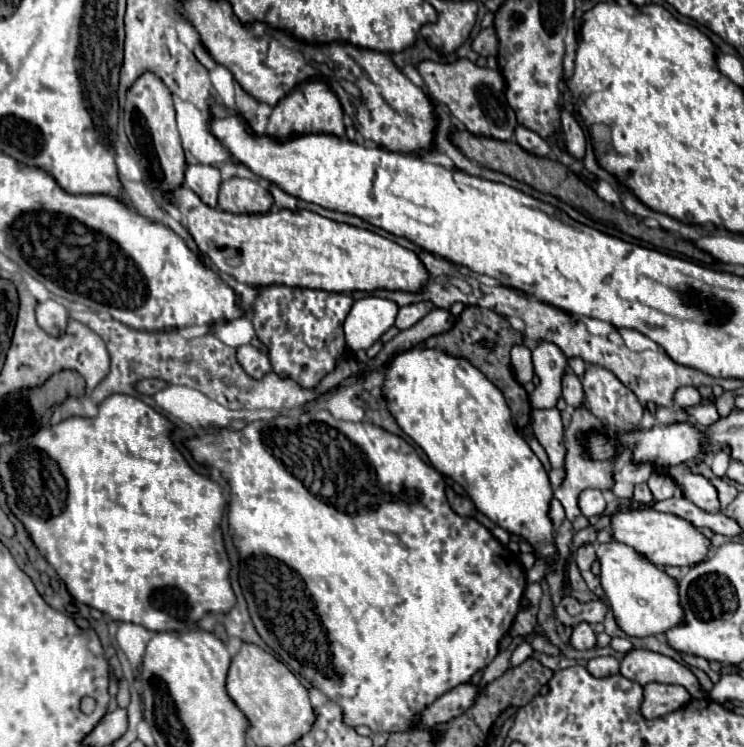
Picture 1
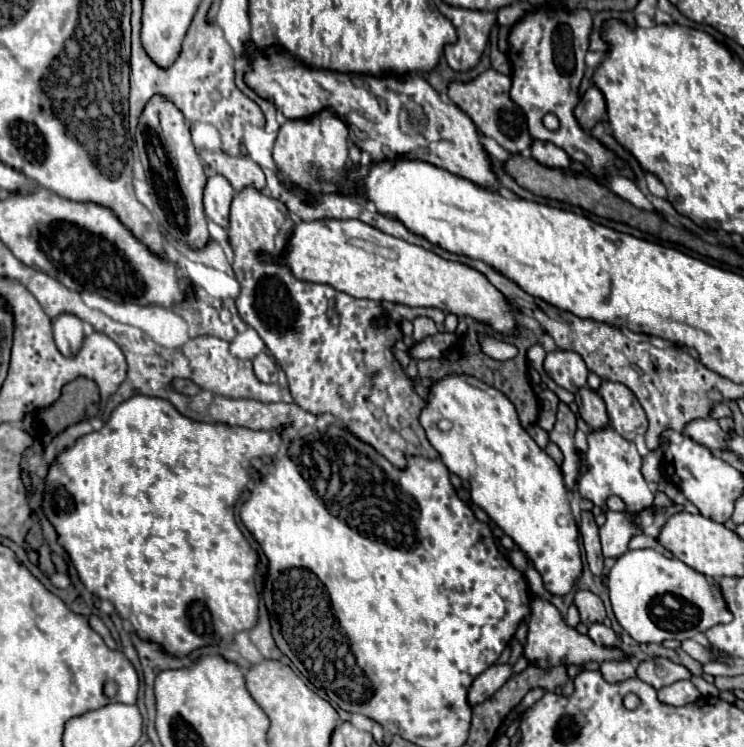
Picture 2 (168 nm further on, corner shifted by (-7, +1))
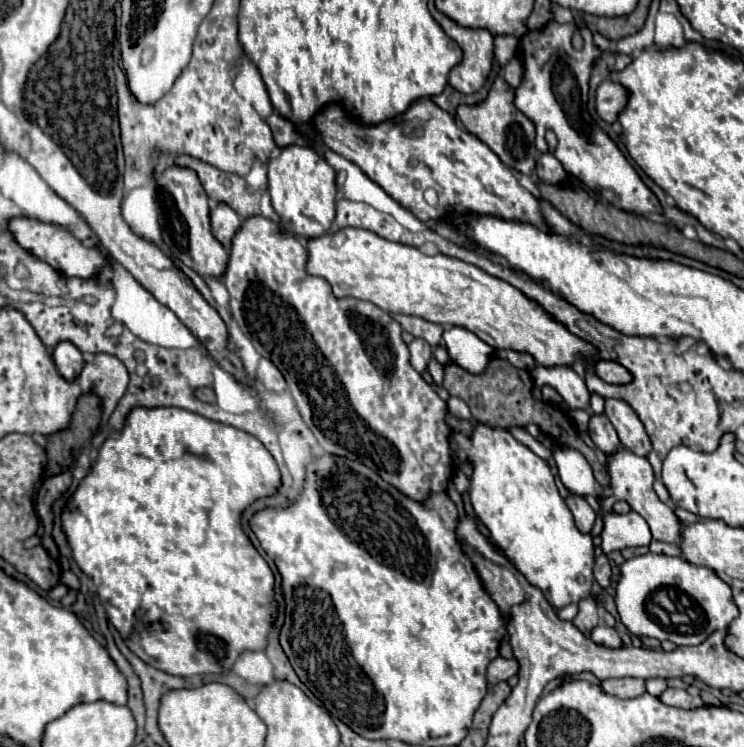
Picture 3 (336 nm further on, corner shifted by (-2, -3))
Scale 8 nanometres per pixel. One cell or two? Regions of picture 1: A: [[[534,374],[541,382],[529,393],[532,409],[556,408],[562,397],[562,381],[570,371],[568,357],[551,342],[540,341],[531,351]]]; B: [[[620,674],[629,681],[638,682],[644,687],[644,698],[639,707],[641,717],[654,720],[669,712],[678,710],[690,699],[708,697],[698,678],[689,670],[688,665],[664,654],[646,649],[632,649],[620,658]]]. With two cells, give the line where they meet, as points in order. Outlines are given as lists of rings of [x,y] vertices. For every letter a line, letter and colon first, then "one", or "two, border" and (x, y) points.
A: one
B: two, border (644, 687), (653, 681), (676, 683), (682, 685), (688, 691), (690, 698)

